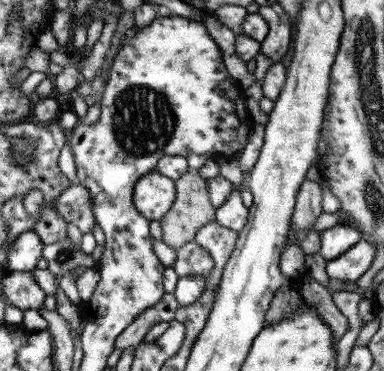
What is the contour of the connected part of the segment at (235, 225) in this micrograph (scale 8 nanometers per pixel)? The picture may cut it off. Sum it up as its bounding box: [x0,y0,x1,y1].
[217,169,251,235]

